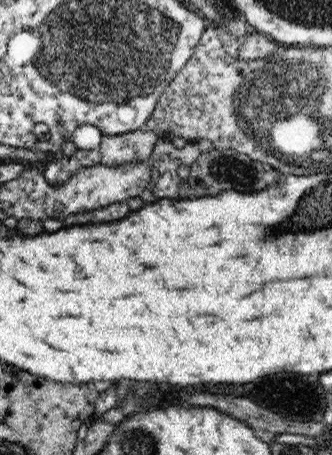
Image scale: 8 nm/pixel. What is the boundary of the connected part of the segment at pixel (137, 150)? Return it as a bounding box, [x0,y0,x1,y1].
[98,129,158,167]

